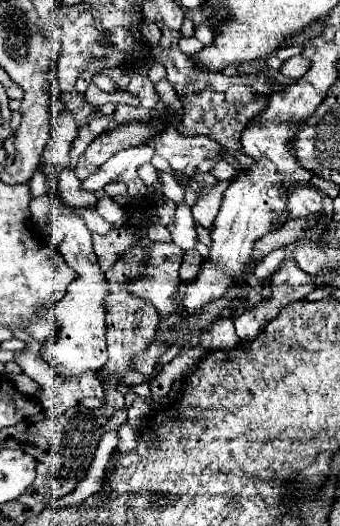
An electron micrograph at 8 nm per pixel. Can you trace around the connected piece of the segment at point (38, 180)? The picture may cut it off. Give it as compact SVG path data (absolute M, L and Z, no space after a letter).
M40 166L36 169L33 177L31 178L31 181L29 182L29 186L30 186L32 198L37 198L41 195L44 195L47 192L48 187L47 187L46 178Z

